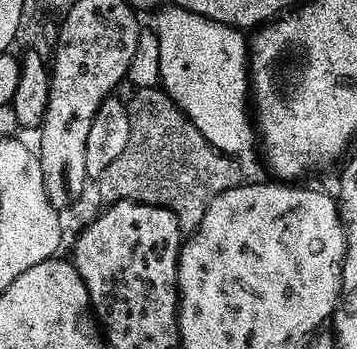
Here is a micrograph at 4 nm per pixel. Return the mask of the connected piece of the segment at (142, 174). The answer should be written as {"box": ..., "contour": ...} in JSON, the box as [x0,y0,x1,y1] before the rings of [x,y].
{"box":[97,88,244,235],"contour":[[[162,88],[140,89],[136,98],[129,102],[127,115],[131,117],[131,135],[125,152],[105,168],[105,172],[97,179],[99,194],[104,198],[104,203],[140,202],[146,206],[160,206],[166,210],[174,211],[179,218],[179,226],[184,235],[194,234],[197,228],[205,220],[213,200],[225,192],[237,189],[244,181],[243,174],[234,157],[230,154],[222,154],[193,123],[187,119],[187,115],[180,110],[170,94]]]}

